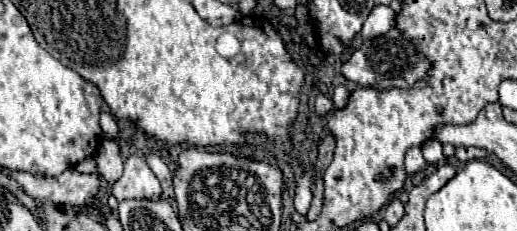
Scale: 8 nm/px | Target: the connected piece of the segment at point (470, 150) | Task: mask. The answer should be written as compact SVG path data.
M459 147L455 157L463 163L467 161L473 161L473 159L485 159L485 157L491 157L491 153L487 153L485 149L479 149L479 147Z

